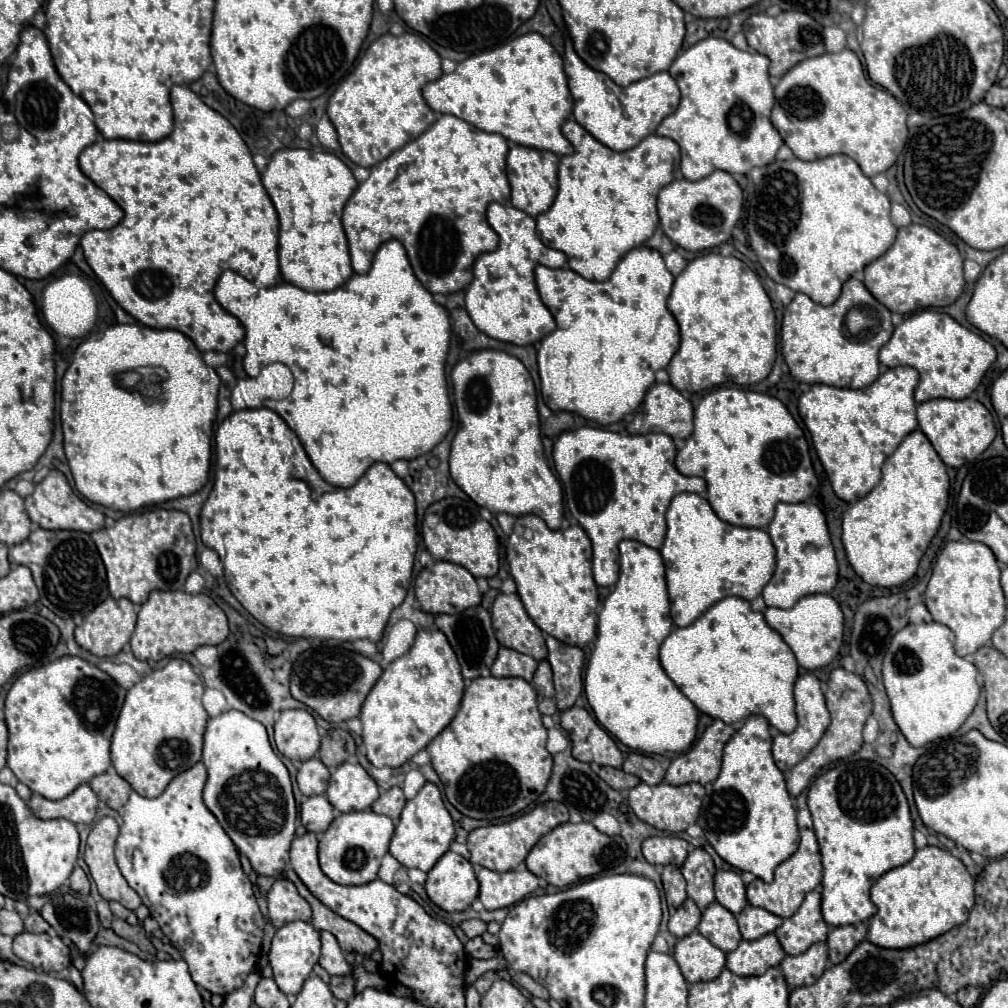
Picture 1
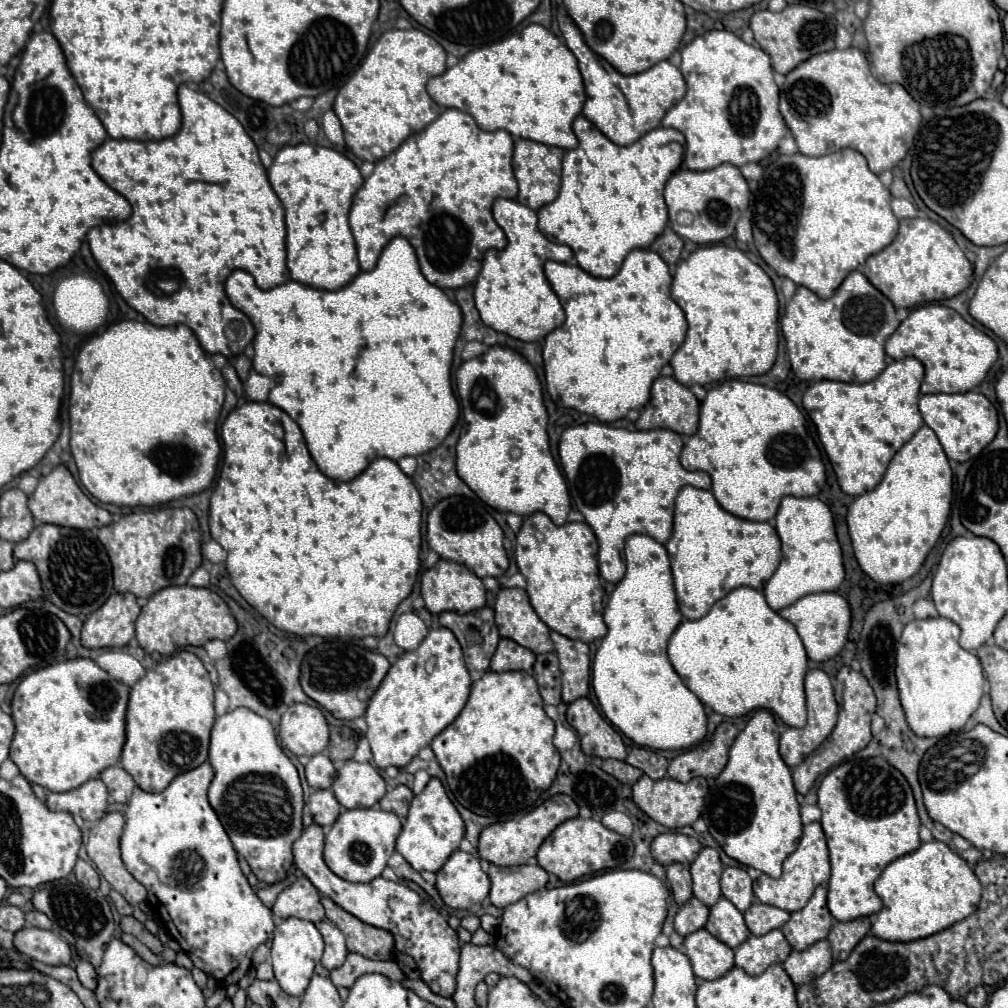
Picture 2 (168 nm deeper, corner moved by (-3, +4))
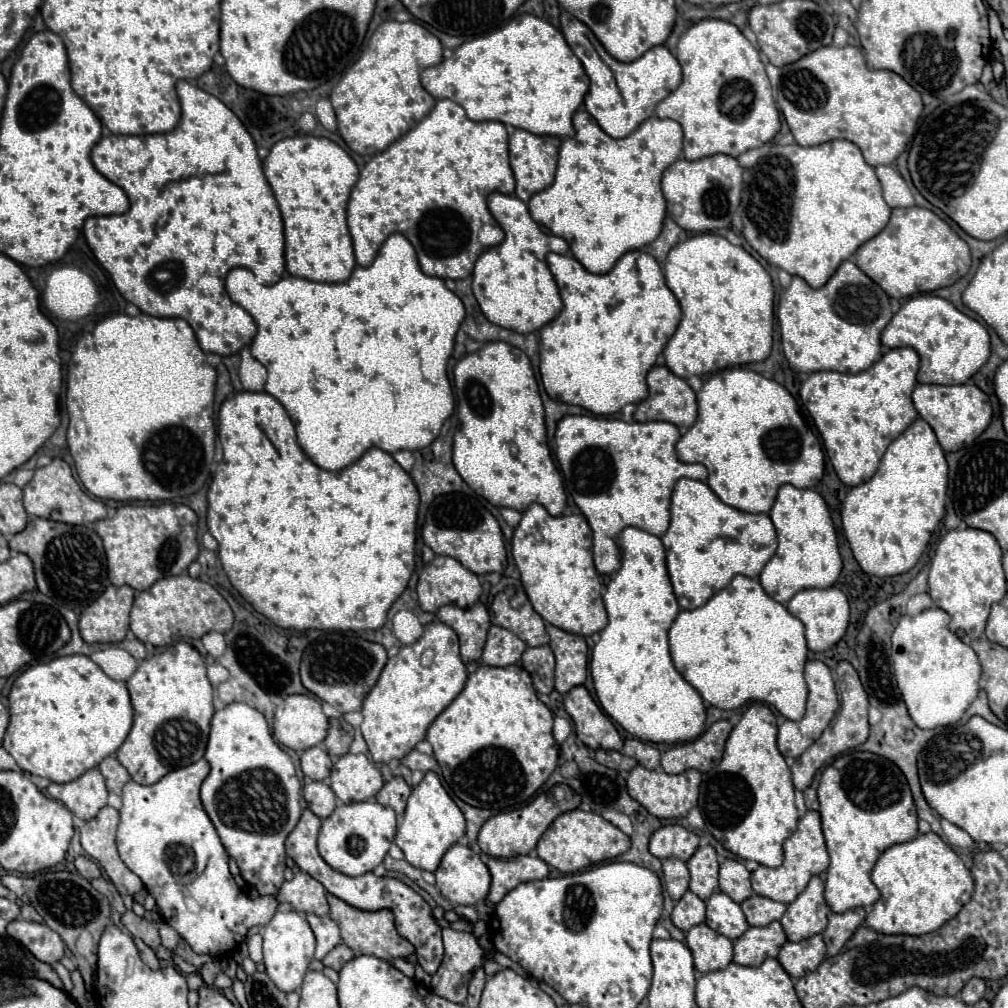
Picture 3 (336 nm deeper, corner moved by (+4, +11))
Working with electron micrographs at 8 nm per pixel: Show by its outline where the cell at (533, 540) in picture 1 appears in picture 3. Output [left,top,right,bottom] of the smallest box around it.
[511,504,607,636]

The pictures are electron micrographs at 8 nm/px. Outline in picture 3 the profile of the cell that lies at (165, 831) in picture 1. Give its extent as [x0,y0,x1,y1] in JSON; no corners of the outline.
[106,758,279,956]

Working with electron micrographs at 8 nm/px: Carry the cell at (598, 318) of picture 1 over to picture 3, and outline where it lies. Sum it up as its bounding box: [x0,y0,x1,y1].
[539,250,681,416]

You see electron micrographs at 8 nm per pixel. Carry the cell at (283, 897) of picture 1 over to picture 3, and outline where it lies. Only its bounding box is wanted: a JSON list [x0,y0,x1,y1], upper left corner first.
[275,872,329,916]

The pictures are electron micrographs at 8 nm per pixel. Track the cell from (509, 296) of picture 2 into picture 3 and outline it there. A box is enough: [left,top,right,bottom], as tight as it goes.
[473,192,569,334]

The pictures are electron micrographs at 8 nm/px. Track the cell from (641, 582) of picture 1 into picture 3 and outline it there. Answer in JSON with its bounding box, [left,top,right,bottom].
[591,526,707,744]

